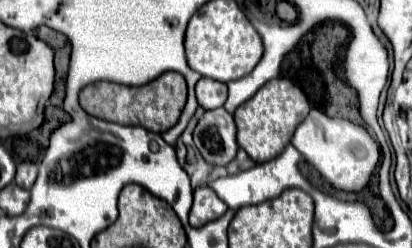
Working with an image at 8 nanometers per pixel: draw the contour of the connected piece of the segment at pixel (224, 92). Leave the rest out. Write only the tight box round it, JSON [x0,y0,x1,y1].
[196,78,228,110]

